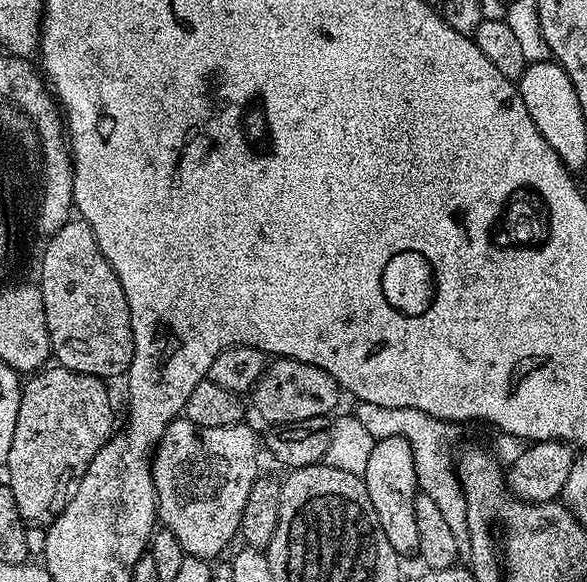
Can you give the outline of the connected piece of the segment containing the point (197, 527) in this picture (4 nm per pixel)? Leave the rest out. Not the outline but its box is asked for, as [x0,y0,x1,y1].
[153,418,261,561]

